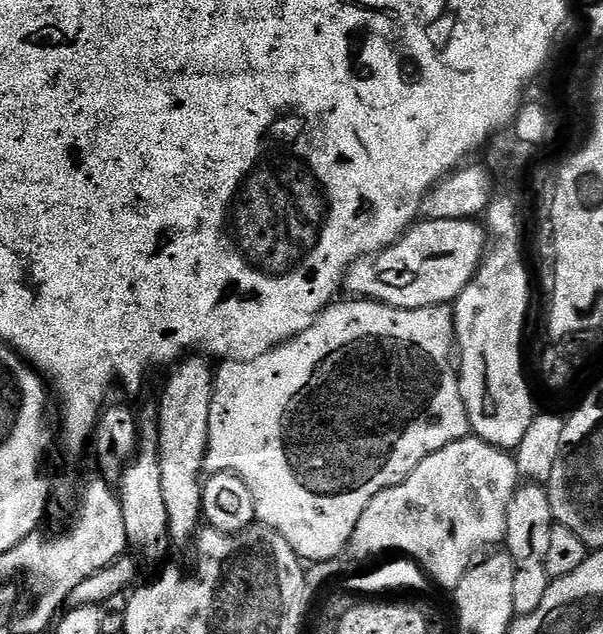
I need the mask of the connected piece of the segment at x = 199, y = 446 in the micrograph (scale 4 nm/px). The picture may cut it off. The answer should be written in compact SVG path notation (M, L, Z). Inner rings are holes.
M187 356L170 367L163 395L157 401L159 411L159 455L161 456L161 489L165 496L165 512L169 514L169 532L172 543L190 543L201 526L203 518L203 482L199 474L204 473L203 460L209 444L209 408L215 391L213 366L206 357Z

